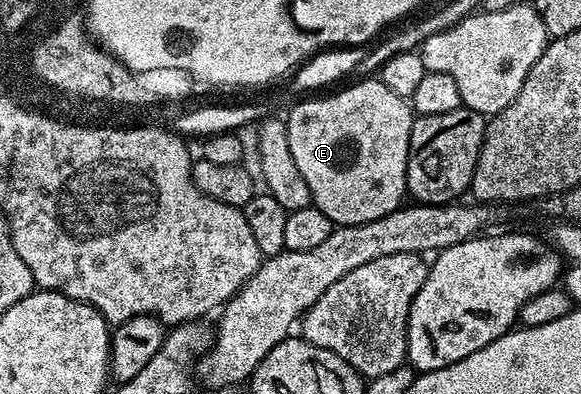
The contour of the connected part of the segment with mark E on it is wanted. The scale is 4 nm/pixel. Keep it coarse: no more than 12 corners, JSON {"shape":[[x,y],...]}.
{"shape":[[378,78],[285,116],[314,207],[364,224],[408,195],[413,109]]}

